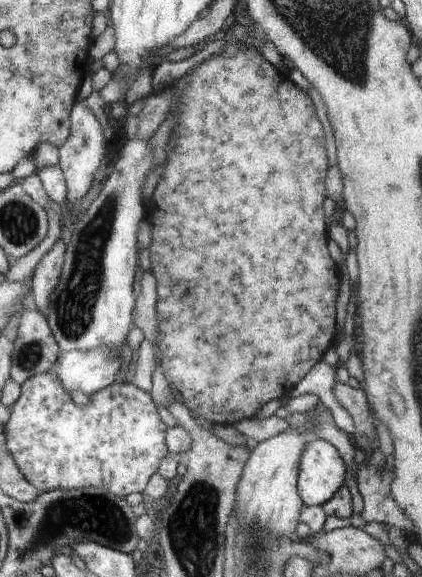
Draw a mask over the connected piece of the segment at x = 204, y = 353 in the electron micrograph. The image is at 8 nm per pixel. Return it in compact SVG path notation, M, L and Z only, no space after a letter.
M231 37L228 41L226 49L219 55L211 57L209 60L203 62L198 67L194 68L190 74L186 74L185 77L188 79L189 85L182 93L182 87L176 88L178 91L178 99L172 108L172 111L176 110L176 107L181 107L179 125L177 125L173 131L177 131L179 139L177 139L177 149L169 155L169 163L165 165L163 169L163 179L157 181L157 189L153 193L153 199L150 199L155 203L155 207L159 211L149 211L147 214L147 221L151 226L151 233L153 233L153 241L151 241L148 247L151 260L151 273L155 276L157 282L156 292L158 293L157 302L157 321L158 321L158 340L156 341L157 357L159 358L159 366L161 366L162 372L165 374L167 381L170 383L170 387L174 385L177 391L181 393L185 403L189 409L193 409L198 416L203 416L208 422L217 425L233 425L236 421L242 419L255 418L258 412L262 409L262 406L271 401L271 399L284 398L289 395L292 389L313 369L313 366L322 359L324 353L335 344L335 338L337 329L336 317L335 317L335 303L337 303L337 293L339 293L339 277L337 277L337 267L333 263L333 259L329 257L329 251L327 251L327 227L325 227L325 221L323 221L323 201L325 201L325 173L329 169L327 165L327 155L325 155L325 133L323 133L323 127L315 115L315 107L313 107L313 101L307 97L301 88L297 87L293 82L283 75L276 67L271 64L268 60L265 60L256 49L245 48L241 46L239 40L236 37Z

